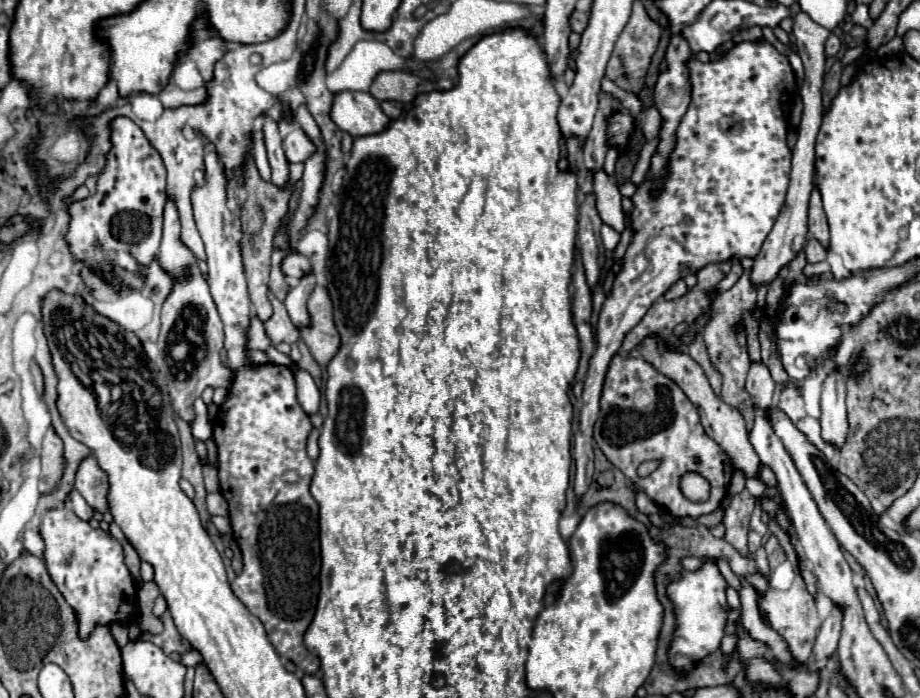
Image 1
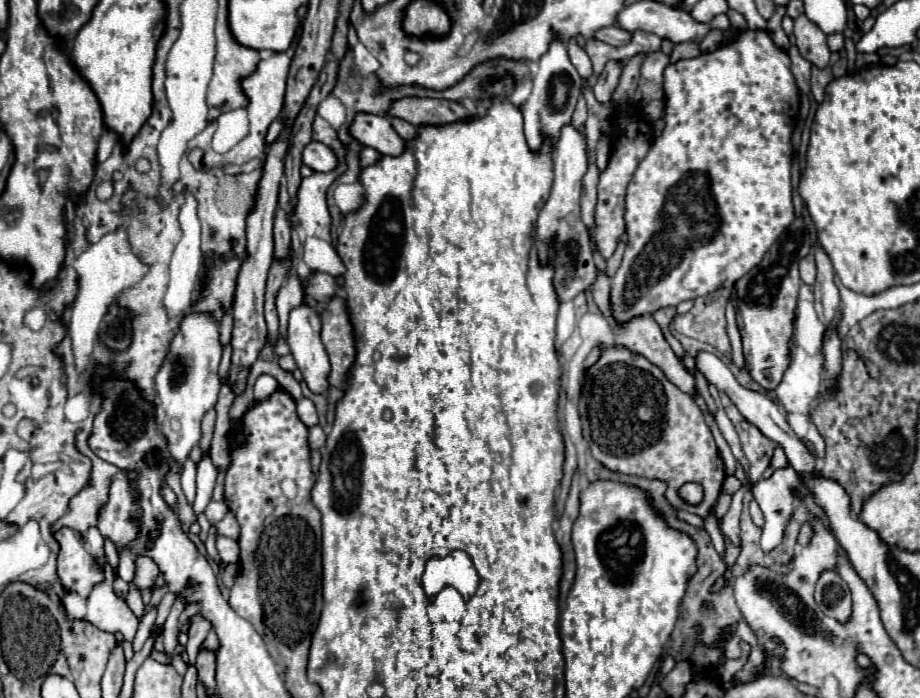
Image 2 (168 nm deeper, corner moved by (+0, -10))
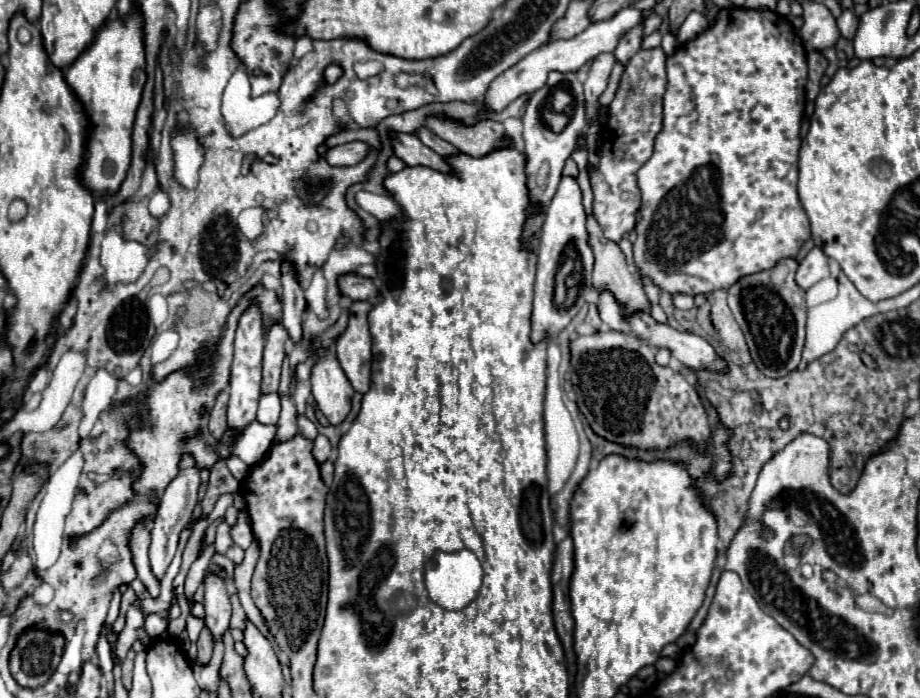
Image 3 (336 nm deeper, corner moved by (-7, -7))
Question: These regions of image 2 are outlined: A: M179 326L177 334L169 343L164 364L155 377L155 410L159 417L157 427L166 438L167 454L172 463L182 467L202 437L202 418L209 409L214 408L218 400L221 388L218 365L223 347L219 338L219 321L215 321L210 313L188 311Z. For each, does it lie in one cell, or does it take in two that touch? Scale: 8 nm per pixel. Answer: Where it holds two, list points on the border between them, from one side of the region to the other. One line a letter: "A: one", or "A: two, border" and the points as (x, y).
A: one

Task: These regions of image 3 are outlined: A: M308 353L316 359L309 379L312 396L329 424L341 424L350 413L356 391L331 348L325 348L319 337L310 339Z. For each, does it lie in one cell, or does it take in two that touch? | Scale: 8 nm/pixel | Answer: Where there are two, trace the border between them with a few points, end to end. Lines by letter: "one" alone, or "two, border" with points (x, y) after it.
A: one

